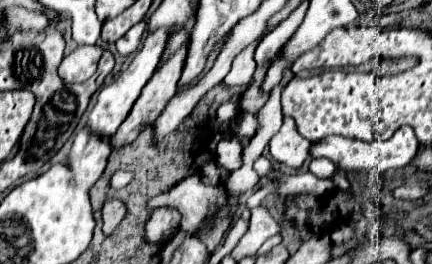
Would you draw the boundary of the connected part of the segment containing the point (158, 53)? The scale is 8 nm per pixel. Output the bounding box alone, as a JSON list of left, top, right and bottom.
[88,27,174,137]

